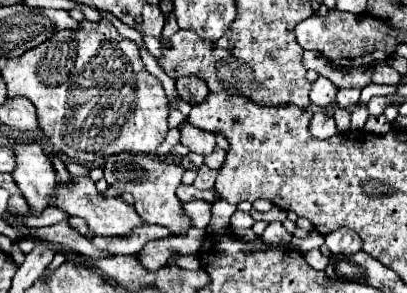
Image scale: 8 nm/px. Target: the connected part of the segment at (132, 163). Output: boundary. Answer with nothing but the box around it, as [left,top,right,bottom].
[104,153,190,235]

